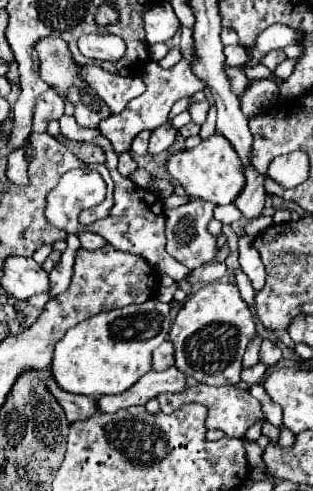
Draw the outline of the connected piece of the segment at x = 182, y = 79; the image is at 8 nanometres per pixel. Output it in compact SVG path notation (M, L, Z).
M183 26L181 28L181 52L183 52L183 60L173 66L173 70L162 69L158 62L149 62L145 64L143 72L141 72L141 80L147 84L147 92L143 92L141 96L133 98L133 102L129 102L125 106L125 110L121 114L115 114L115 116L109 116L109 120L103 120L99 124L99 132L111 142L113 150L117 154L123 154L123 152L131 152L131 144L135 140L135 136L141 132L141 130L155 130L157 126L165 124L169 118L169 110L171 106L181 100L181 98L191 98L195 92L199 90L205 90L205 84L201 84L193 70L191 70L191 42L193 31L192 29Z

